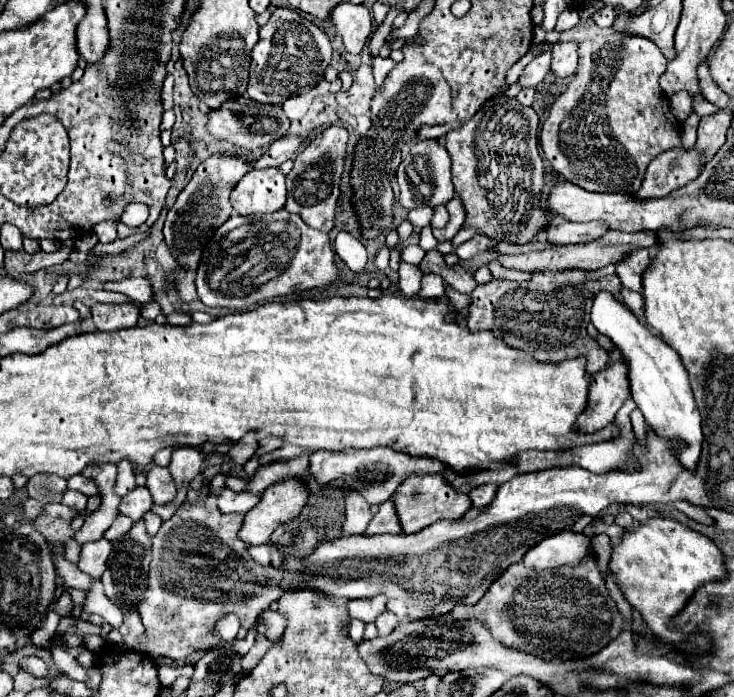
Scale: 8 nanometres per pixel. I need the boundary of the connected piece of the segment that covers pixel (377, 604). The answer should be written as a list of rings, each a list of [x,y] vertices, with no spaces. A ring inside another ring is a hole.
[[[378,594],[372,598],[358,598],[358,600],[348,600],[346,604],[350,618],[358,618],[362,622],[374,622],[376,616],[380,616],[386,608],[386,596]]]

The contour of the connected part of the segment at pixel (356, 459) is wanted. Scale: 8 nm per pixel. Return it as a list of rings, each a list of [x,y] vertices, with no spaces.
[[[372,448],[372,450],[342,450],[342,452],[324,452],[318,450],[310,456],[310,472],[318,484],[328,484],[330,480],[352,480],[352,488],[358,490],[370,504],[382,504],[392,498],[394,490],[410,474],[440,474],[446,470],[446,464],[432,458],[414,458],[408,454],[394,452],[390,448]]]

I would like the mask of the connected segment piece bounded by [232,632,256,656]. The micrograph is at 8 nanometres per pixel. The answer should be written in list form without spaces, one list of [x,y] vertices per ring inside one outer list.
[[[250,632],[250,634],[246,636],[246,640],[234,640],[234,642],[232,642],[232,648],[234,648],[234,652],[236,652],[236,654],[244,656],[244,654],[246,654],[246,652],[252,648],[254,640],[256,640],[256,638],[254,638],[254,634]]]

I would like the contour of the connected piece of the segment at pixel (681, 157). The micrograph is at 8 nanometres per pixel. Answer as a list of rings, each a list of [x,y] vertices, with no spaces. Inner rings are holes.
[[[668,150],[650,162],[638,198],[662,198],[672,190],[682,188],[686,182],[700,174],[700,156],[696,150]]]

